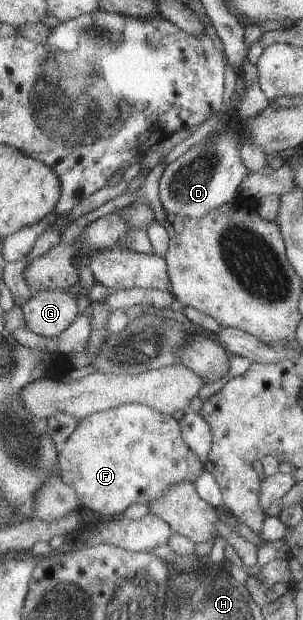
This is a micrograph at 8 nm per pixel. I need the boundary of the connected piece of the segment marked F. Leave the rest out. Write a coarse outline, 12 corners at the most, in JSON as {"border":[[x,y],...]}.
{"border":[[88,415],[63,479],[105,518],[206,470],[175,417]]}

